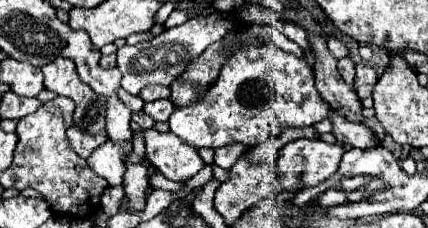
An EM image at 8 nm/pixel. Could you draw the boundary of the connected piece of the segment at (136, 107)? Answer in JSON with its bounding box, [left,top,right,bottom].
[119,90,144,114]

